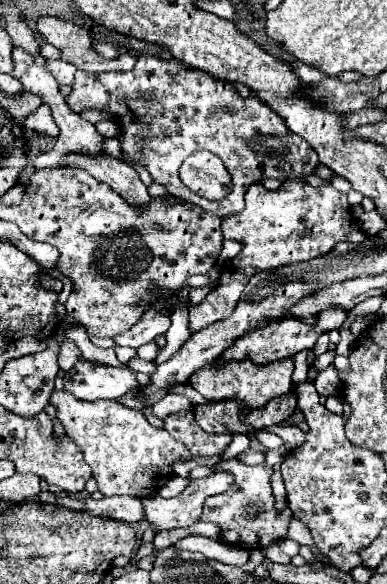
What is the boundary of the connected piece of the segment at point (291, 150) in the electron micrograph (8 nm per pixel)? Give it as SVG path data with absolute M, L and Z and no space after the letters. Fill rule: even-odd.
M140 54L132 70L114 70L92 74L78 70L72 84L72 92L66 96L72 110L82 112L86 108L110 110L114 122L120 126L120 144L126 162L144 166L152 180L162 184L172 196L194 200L206 212L220 218L238 214L244 210L244 194L250 184L264 178L276 178L280 182L290 178L302 178L314 174L320 160L308 142L292 132L284 120L268 108L258 96L242 98L236 88L224 80L208 76L208 72L188 68L180 60L160 60L148 54ZM144 62L152 62L146 68ZM196 150L210 150L224 162L232 176L232 194L224 200L210 202L184 190L178 168Z

